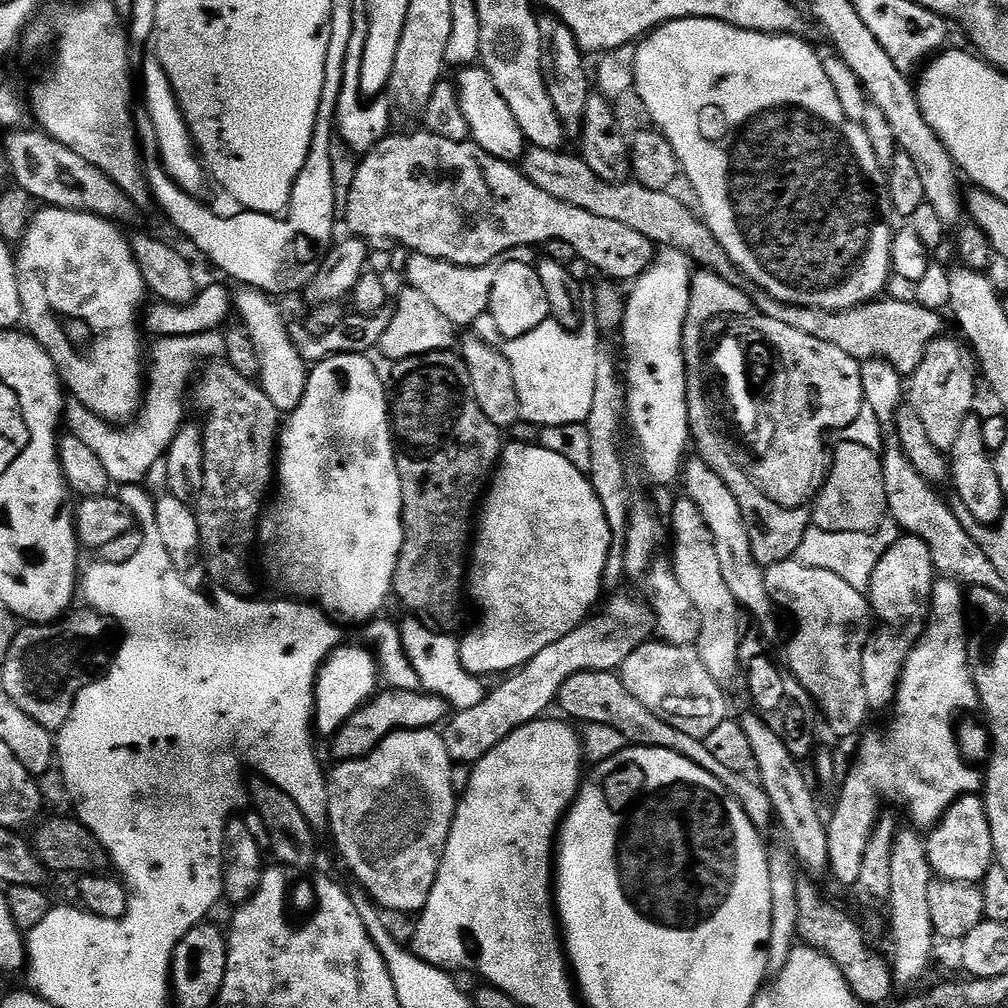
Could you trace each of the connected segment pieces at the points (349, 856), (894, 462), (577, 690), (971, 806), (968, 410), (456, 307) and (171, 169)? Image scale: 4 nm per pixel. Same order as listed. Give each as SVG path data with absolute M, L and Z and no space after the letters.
M419 728L413 732L392 732L385 738L379 746L368 756L363 756L357 760L341 760L335 765L333 772L327 773L328 777L328 832L332 840L336 843L338 851L344 855L344 860L348 863L348 868L352 871L352 876L357 880L359 887L381 909L389 908L392 912L413 912L419 914L423 912L430 894L434 890L436 875L440 869L440 857L444 855L444 847L448 841L448 835L452 829L452 823L456 817L456 805L458 803L458 788L452 785L452 767L454 761L452 755L446 750L446 742L439 731L431 728Z
M898 446L883 449L884 481L886 482L886 498L888 499L888 516L896 519L895 523L907 535L915 536L921 544L930 550L930 558L934 562L937 573L941 577L955 580L972 588L989 588L995 592L1004 592L1005 584L994 570L994 562L986 558L986 550L978 546L978 542L962 526L956 517L953 507L939 496L937 489L918 474L915 466L907 460Z
M583 672L574 674L574 678L566 678L566 682L562 682L558 708L565 712L563 715L569 721L581 720L580 724L584 726L590 723L612 726L633 745L674 750L674 754L682 754L682 758L694 762L694 766L714 774L714 778L718 778L718 782L722 782L724 789L744 807L746 818L750 818L750 822L756 829L764 830L768 823L773 823L774 813L770 798L766 794L766 790L761 788L755 779L747 780L749 778L747 775L726 770L726 766L721 766L706 751L703 740L694 738L690 734L682 734L682 730L674 730L674 726L662 722L662 718L650 714L650 710L646 710L646 706L642 706L642 702L638 702L638 698L634 698L634 694L630 694L630 690L626 690L626 686L616 672Z
M979 795L964 796L955 800L944 811L944 816L926 836L928 865L939 879L955 884L979 885L984 875L994 866L994 842L990 834L990 822Z
M941 338L930 345L918 370L910 378L907 399L918 418L922 418L922 426L926 426L930 442L942 454L951 453L954 442L958 439L958 430L962 430L962 422L966 417L973 415L972 403L976 400L977 380L974 372L973 376L964 361L963 350L954 341Z
M420 252L417 256L412 256L408 260L408 284L416 291L419 298L426 298L434 307L438 314L442 314L454 326L460 324L475 325L476 321L488 311L490 302L490 290L494 290L494 274L497 265L495 263L483 264L477 268L463 268L461 264L451 264L449 260L441 258L439 255L427 256Z
M149 58L144 64L144 100L148 103L148 116L152 119L152 128L156 131L156 140L164 171L182 190L200 194L206 184L204 165L192 143L192 130L184 121L184 112L176 100L176 92L164 73L162 65L155 58Z

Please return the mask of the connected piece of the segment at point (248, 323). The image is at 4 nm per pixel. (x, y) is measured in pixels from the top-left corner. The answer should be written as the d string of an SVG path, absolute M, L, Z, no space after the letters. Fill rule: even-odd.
M240 286L234 292L234 312L238 317L239 323L246 329L248 336L254 342L256 353L258 354L258 362L260 363L260 375L258 383L260 389L266 394L266 398L270 398L270 402L274 402L274 406L282 414L291 414L302 402L302 398L306 394L306 386L308 385L309 365L305 364L302 354L298 354L298 350L294 350L294 342L290 342L290 334L288 333L289 321L284 320L284 316L280 313L279 303L274 302L273 297L266 292L260 292L256 288Z

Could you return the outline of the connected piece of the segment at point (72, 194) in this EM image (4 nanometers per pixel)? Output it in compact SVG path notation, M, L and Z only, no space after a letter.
M22 129L6 134L4 152L14 176L13 183L26 190L33 201L44 206L68 208L72 212L89 212L121 225L135 222L138 215L136 203L113 180L106 178L98 166L90 166L86 158L78 158L74 150L62 146L53 136L47 136L43 131Z

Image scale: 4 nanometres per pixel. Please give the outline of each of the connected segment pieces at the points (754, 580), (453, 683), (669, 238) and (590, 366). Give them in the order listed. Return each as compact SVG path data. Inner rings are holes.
M698 458L685 459L682 469L682 485L686 491L687 499L698 506L702 518L712 535L714 550L718 554L718 564L722 566L722 578L726 578L726 586L734 594L737 604L741 609L750 611L756 615L756 620L760 623L760 632L766 639L772 640L779 630L780 624L776 621L777 605L772 599L772 595L766 590L764 581L764 568L754 558L754 550L750 550L750 534L746 534L746 522L742 522L742 510L738 510L738 498L730 494L726 487L726 482L706 466Z
M406 616L402 622L399 621L398 629L403 650L410 666L416 670L423 691L443 698L455 711L478 706L484 700L486 688L482 686L483 681L461 666L459 643L449 633L431 631L413 616Z
M529 147L522 157L522 171L525 178L538 190L550 194L559 200L565 200L570 206L578 206L582 210L590 210L598 218L614 218L614 222L622 222L630 226L630 230L638 230L638 234L646 234L653 244L665 248L676 248L687 254L693 265L726 278L726 282L740 284L740 271L730 262L730 258L703 219L693 209L686 207L678 198L669 192L644 189L635 182L623 184L607 184L602 182L590 166L579 155L567 156L564 150Z
M544 320L522 338L504 340L502 351L514 374L518 390L520 419L529 426L562 426L583 424L592 415L594 378L596 377L595 323L585 323L579 330L564 328L557 320Z

